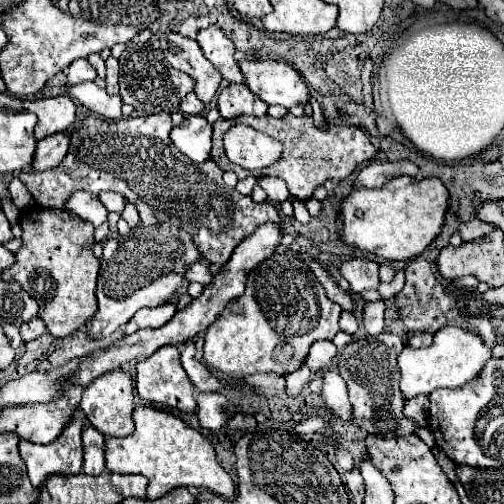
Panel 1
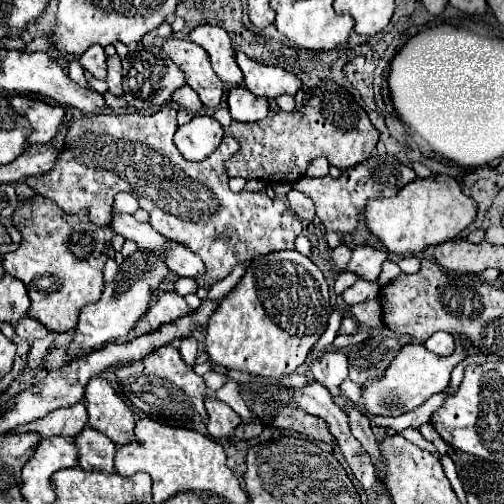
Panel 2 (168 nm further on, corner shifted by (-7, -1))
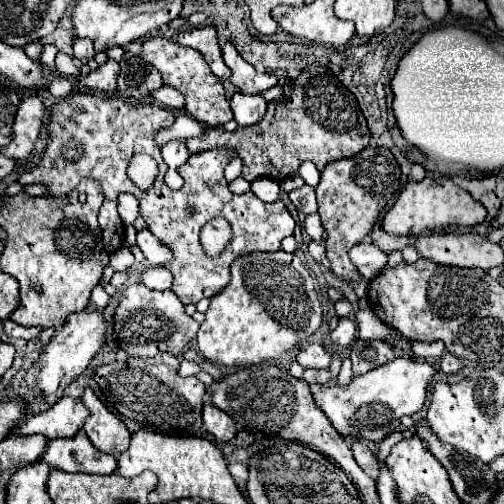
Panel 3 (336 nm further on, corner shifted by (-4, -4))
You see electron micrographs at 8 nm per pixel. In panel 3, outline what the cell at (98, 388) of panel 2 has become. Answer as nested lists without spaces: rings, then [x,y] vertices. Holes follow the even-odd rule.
[[[91,387],[85,389],[81,401],[91,413],[85,421],[85,427],[83,427],[87,437],[91,439],[91,443],[99,451],[111,453],[111,455],[127,451],[129,441],[131,441],[131,433],[125,427],[125,423],[103,405],[103,401],[93,393]]]

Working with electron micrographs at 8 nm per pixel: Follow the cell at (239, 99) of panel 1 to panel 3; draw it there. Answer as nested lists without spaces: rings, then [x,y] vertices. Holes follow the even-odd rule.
[[[235,93],[231,97],[231,109],[235,113],[235,121],[243,127],[255,125],[261,121],[261,117],[267,111],[267,101],[261,95],[245,95],[245,93]]]

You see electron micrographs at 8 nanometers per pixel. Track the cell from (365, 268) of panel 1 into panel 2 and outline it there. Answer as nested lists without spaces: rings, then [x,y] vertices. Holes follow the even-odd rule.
[[[356,246],[352,250],[352,260],[346,270],[362,276],[368,282],[376,282],[386,258],[388,254],[384,250],[378,250],[374,246]]]

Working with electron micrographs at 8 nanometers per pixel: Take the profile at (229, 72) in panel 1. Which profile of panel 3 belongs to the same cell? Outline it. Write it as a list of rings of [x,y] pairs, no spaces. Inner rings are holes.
[[[199,27],[199,29],[181,31],[177,35],[177,43],[197,49],[205,57],[205,61],[209,63],[213,75],[217,75],[221,81],[227,81],[231,77],[231,71],[225,65],[223,55],[221,55],[221,47],[217,41],[215,27]]]

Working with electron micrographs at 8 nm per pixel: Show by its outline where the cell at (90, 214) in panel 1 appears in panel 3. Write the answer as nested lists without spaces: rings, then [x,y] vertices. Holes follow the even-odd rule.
[[[143,229],[137,231],[137,245],[143,251],[145,259],[149,261],[151,267],[161,267],[169,261],[173,261],[173,251],[169,251],[169,247],[165,247],[157,237],[153,237],[151,231]]]

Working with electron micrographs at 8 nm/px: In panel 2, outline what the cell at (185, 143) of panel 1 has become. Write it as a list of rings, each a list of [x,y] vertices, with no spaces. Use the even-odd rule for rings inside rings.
[[[194,116],[192,122],[180,126],[174,134],[174,144],[186,160],[204,160],[218,148],[224,132],[212,116]]]

